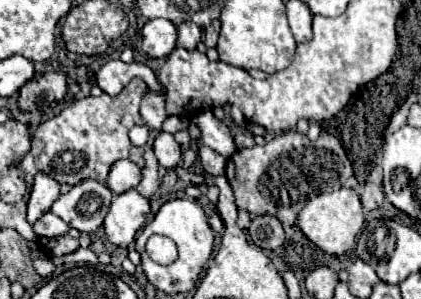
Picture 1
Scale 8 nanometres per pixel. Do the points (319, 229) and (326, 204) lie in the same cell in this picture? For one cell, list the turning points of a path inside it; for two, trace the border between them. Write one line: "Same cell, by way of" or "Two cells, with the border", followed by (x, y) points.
Same cell, by way of (322, 216)

